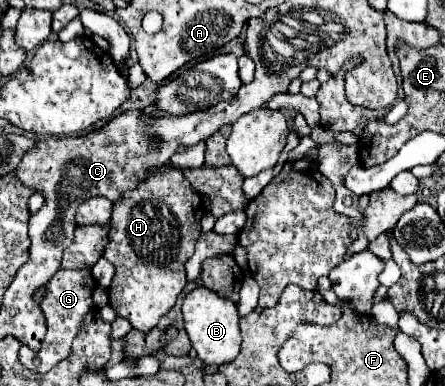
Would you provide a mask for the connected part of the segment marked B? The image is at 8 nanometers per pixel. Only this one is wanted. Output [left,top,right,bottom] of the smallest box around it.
[182,286,240,364]

